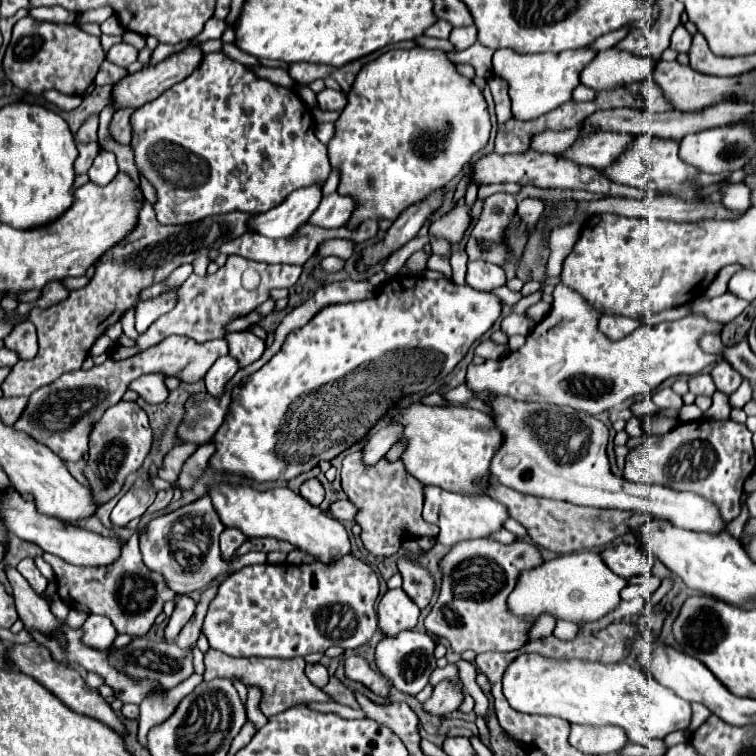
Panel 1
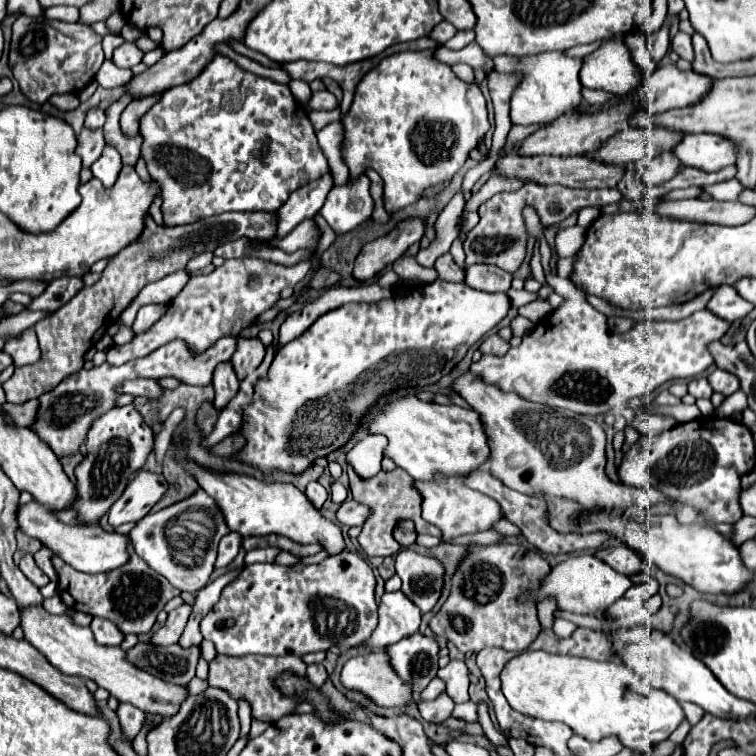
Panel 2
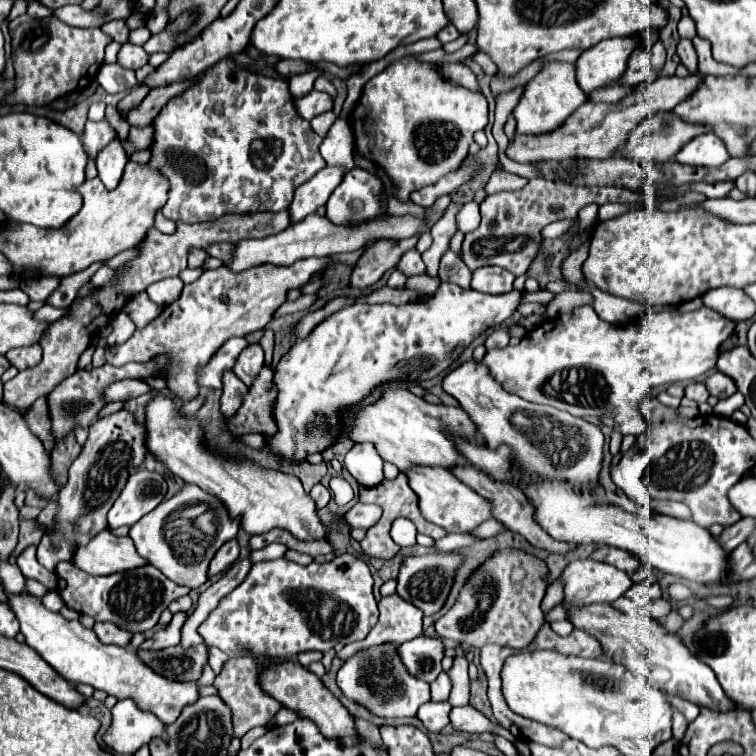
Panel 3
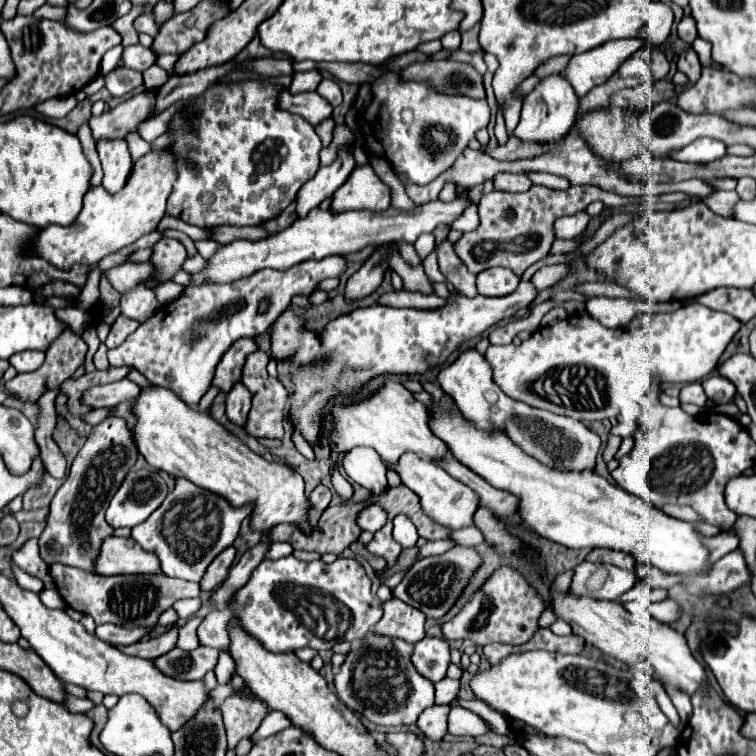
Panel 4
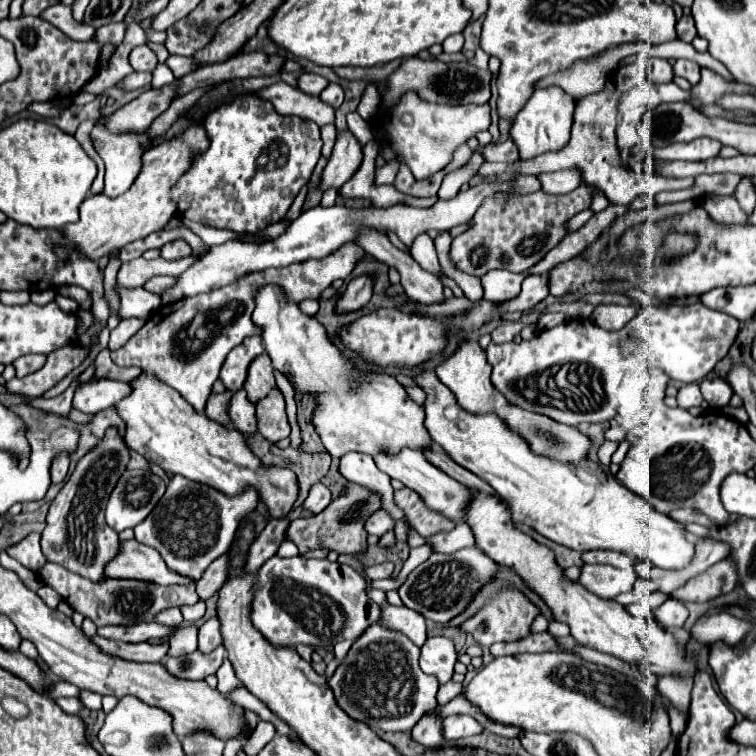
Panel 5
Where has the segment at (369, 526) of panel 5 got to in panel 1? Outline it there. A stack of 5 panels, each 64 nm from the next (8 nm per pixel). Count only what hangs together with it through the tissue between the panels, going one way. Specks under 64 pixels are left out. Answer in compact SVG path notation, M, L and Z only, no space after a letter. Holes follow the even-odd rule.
M340 494L340 498L330 506L330 512L340 522L354 522L356 520L356 506L346 498L346 494Z

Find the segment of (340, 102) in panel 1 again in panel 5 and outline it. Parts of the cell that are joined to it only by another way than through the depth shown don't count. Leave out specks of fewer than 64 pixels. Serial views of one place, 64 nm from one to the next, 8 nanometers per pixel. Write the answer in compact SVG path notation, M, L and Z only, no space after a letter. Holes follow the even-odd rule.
M276 82L272 86L266 86L256 92L262 100L268 100L274 104L276 112L280 114L294 114L306 120L316 122L318 126L334 124L334 110L318 100L318 96L304 94L296 86L290 86L286 82Z

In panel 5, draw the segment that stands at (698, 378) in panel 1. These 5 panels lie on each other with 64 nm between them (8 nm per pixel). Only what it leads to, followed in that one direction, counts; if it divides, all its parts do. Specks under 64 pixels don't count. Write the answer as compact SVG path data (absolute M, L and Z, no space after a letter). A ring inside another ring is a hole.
M684 384L680 390L678 390L678 406L684 408L684 410L690 410L694 406L700 406L702 404L702 394L700 394L700 388L698 384Z

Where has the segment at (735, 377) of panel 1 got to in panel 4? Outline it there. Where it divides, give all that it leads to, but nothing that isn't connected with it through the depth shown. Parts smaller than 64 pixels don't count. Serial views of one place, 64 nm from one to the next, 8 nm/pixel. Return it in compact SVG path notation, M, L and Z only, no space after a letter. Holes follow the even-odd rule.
M720 374L702 380L702 388L704 388L708 400L712 400L716 406L728 404L728 402L732 402L732 398L736 396L734 384L732 384L730 380L726 380L724 376L720 376Z

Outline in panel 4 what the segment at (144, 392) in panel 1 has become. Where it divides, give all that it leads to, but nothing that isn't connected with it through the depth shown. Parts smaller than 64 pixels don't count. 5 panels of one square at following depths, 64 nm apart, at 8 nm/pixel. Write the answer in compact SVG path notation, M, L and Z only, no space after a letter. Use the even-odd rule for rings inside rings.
M124 378L124 380L118 380L118 382L110 382L110 384L90 388L82 396L82 404L92 408L92 410L96 410L96 408L114 408L120 402L134 400L138 394L140 394L138 384Z

